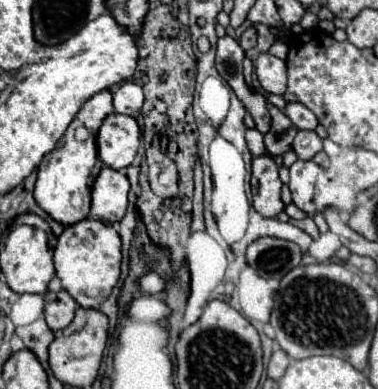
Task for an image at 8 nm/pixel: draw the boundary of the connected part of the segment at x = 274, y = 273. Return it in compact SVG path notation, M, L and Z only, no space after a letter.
M260 238L248 246L248 264L258 276L280 280L288 270L296 268L302 252L296 244L280 238Z

